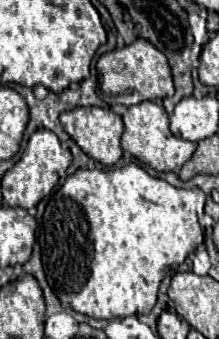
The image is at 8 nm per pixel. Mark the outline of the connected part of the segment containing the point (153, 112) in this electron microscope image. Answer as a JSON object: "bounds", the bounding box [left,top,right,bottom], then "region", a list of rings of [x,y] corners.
{"bounds":[121,102,195,172],"region":[[[141,102],[137,106],[127,108],[127,112],[123,114],[123,124],[125,124],[125,132],[121,136],[123,150],[127,150],[131,156],[135,156],[137,160],[151,166],[157,172],[177,172],[187,160],[191,160],[195,152],[193,142],[175,138],[169,132],[169,116],[159,102]]]}

